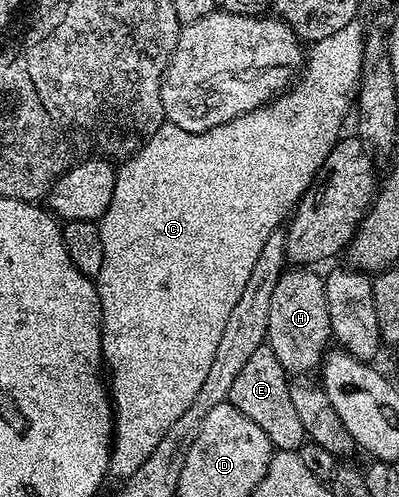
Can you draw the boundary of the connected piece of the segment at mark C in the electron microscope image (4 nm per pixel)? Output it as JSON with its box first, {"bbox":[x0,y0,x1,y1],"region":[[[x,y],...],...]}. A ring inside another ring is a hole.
{"bbox":[94,21,366,481],"region":[[[360,21],[338,29],[338,33],[330,33],[330,37],[322,37],[322,41],[311,44],[307,48],[306,58],[298,78],[283,93],[275,96],[272,102],[265,103],[241,115],[236,115],[217,127],[205,131],[187,131],[170,122],[163,122],[153,135],[133,155],[127,156],[119,164],[114,181],[114,197],[110,197],[110,205],[104,216],[98,220],[102,233],[102,269],[94,276],[94,282],[100,292],[100,349],[106,371],[112,374],[110,379],[110,402],[114,408],[114,438],[112,440],[112,456],[108,462],[108,475],[117,481],[129,479],[154,453],[158,441],[166,437],[166,429],[186,413],[190,407],[192,395],[202,389],[202,381],[206,381],[206,373],[214,362],[214,353],[218,350],[218,341],[226,330],[226,321],[230,317],[230,309],[242,297],[242,288],[250,278],[250,273],[262,253],[262,245],[291,216],[297,201],[312,183],[313,177],[320,171],[326,161],[330,149],[337,139],[341,138],[340,126],[348,115],[348,102],[353,102],[353,91],[357,88],[364,66],[364,44],[366,30]]]}

